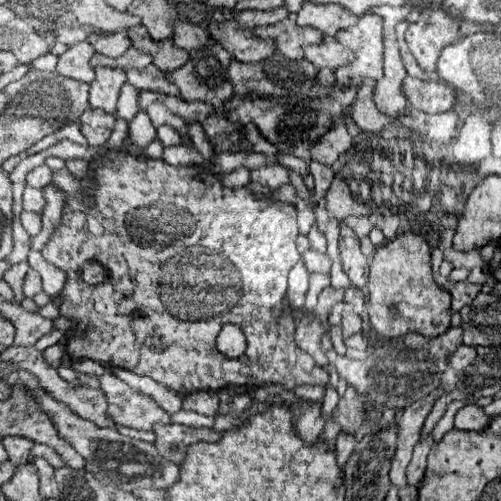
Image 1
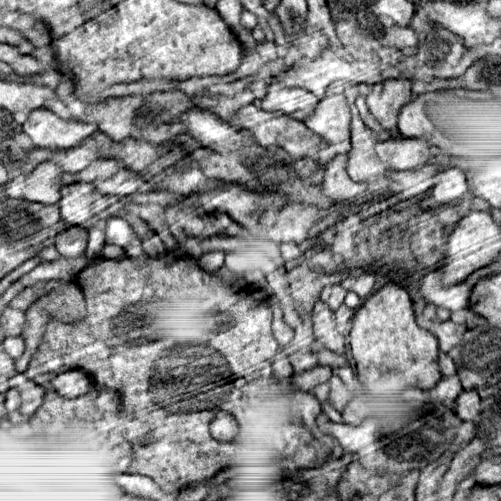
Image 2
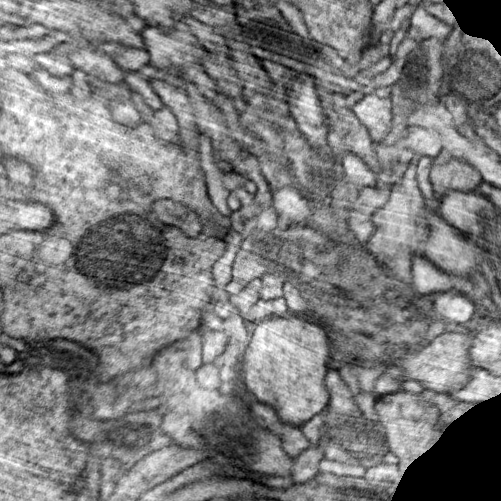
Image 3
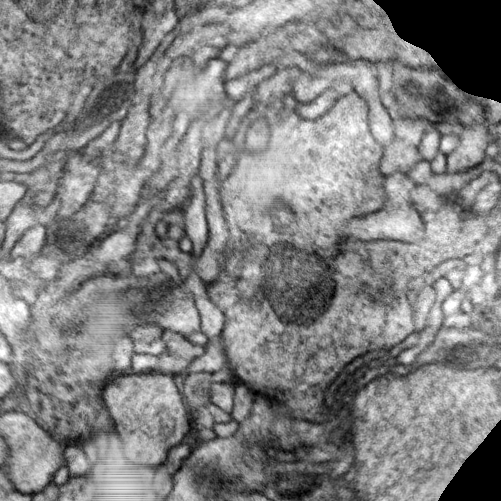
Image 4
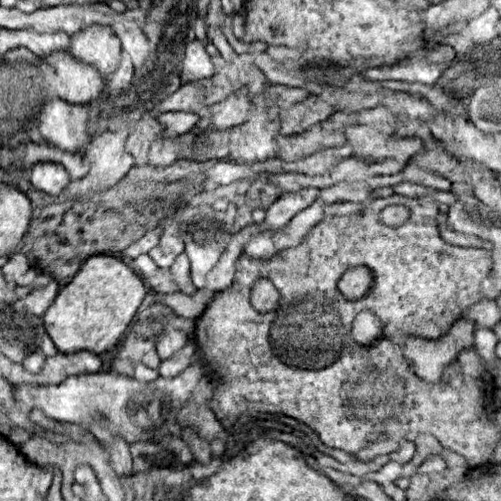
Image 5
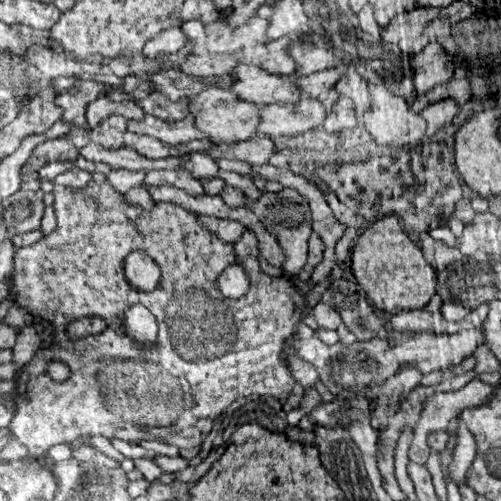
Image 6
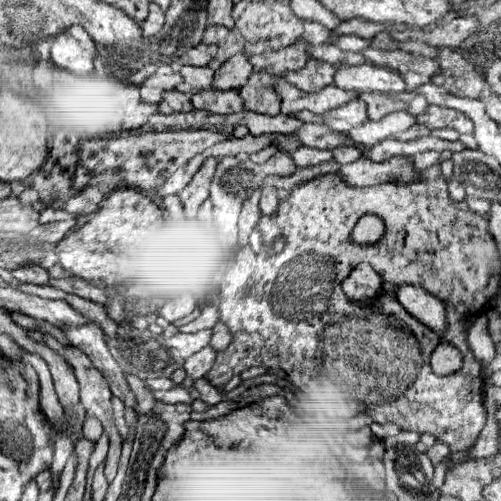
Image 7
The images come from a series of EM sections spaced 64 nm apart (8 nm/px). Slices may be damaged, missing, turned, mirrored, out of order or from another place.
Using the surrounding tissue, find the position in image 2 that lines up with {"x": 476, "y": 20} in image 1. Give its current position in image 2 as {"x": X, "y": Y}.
{"x": 425, "y": 81}

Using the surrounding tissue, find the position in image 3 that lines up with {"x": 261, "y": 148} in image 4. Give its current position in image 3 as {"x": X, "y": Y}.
{"x": 120, "y": 120}

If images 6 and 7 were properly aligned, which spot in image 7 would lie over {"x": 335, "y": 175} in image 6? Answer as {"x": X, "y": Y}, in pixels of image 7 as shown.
{"x": 187, "y": 144}

